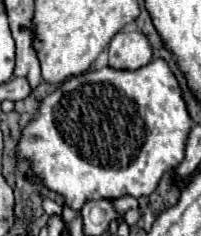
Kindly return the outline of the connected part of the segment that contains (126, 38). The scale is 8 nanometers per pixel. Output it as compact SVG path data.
M118 32L108 44L108 66L116 70L136 70L152 60L152 46L148 38L134 32Z

